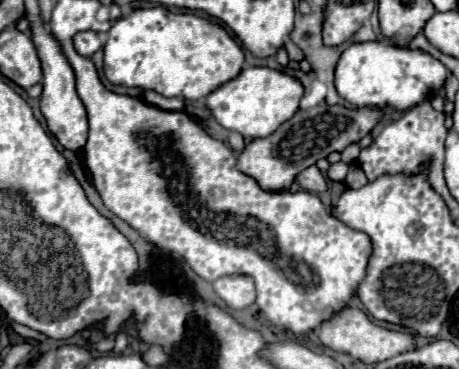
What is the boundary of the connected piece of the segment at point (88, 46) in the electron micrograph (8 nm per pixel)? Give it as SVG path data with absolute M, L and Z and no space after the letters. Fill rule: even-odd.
M80 31L80 33L74 35L72 43L74 43L76 53L80 53L84 57L90 57L102 47L102 37L94 31Z

